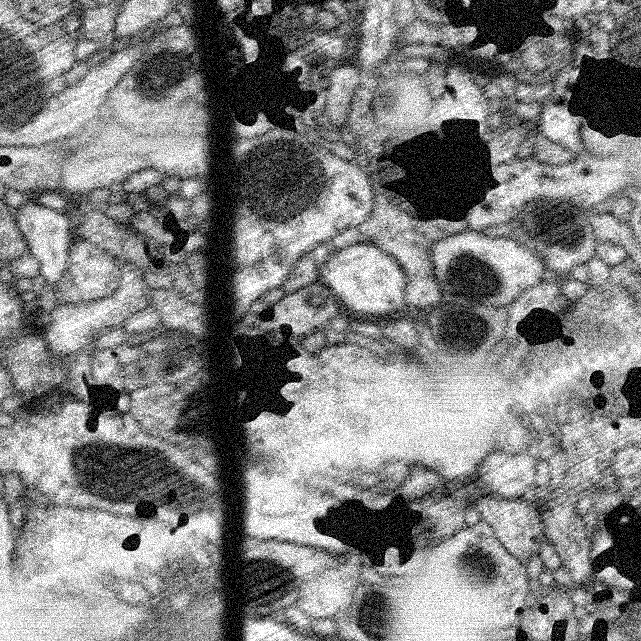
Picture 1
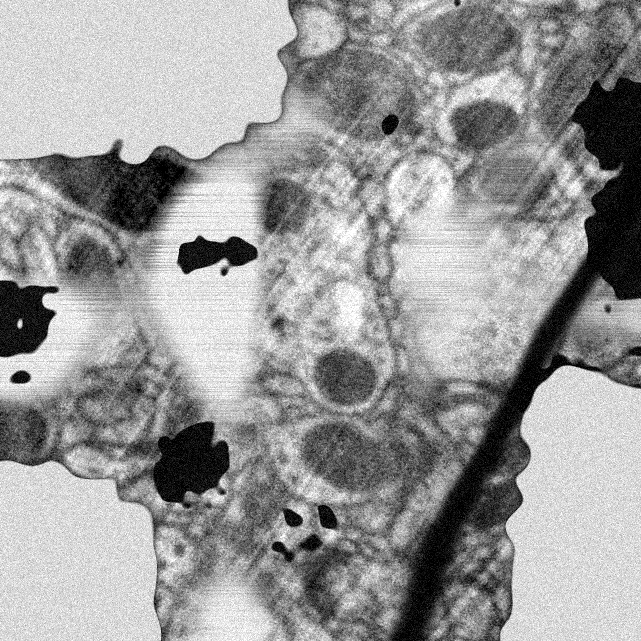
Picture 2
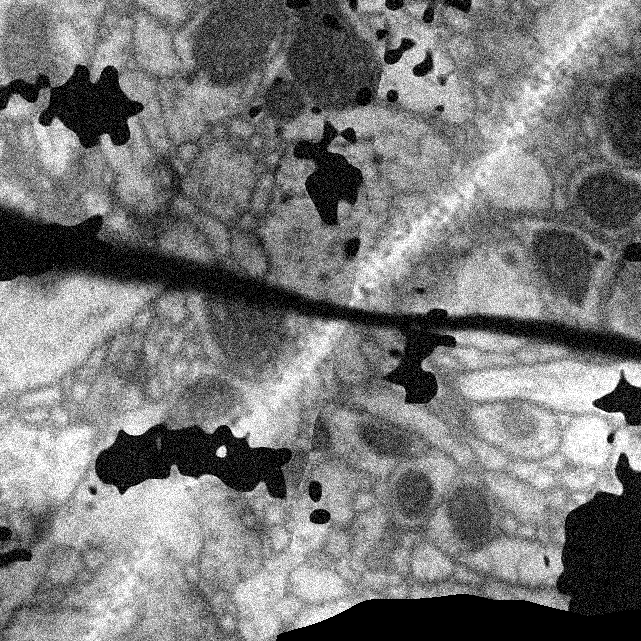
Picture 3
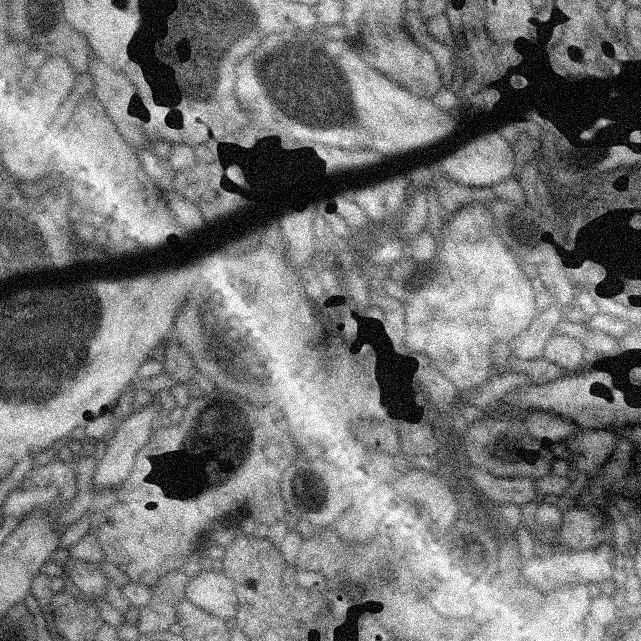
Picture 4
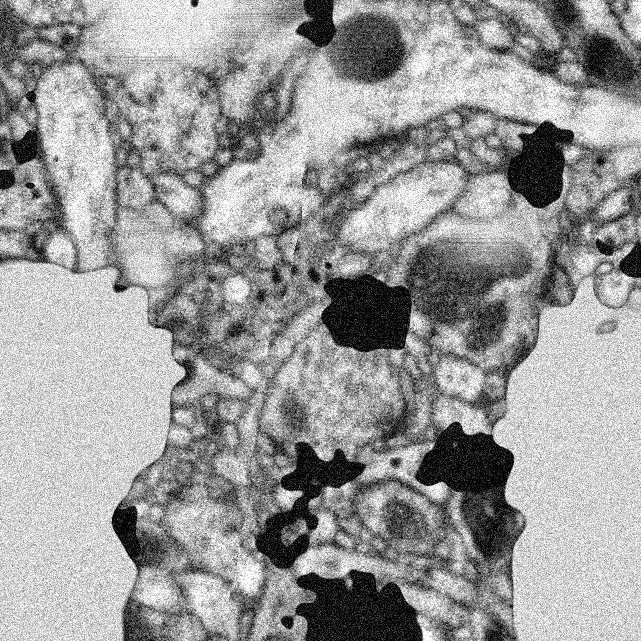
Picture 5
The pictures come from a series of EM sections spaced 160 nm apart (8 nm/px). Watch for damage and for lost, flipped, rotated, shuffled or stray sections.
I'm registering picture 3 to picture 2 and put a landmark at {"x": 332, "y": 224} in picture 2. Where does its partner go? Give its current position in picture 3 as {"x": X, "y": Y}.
{"x": 413, "y": 153}

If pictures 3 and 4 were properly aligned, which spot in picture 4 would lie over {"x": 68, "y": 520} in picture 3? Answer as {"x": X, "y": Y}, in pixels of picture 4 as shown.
{"x": 101, "y": 552}

